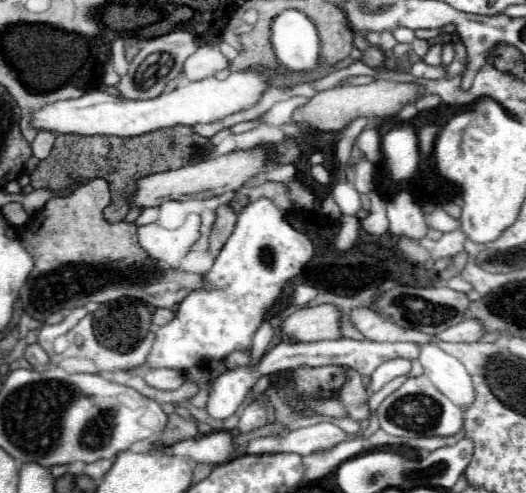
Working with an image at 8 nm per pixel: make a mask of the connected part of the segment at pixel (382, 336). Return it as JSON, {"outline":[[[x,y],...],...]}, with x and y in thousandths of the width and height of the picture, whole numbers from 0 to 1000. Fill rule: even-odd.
{"outline":[[[675,623],[667,627],[663,647],[675,659],[675,667],[686,671],[690,684],[702,692],[789,692],[789,696],[819,692],[819,684],[808,675],[732,675],[732,671],[762,671],[762,663],[751,659],[743,647],[724,643],[709,627]]]}

